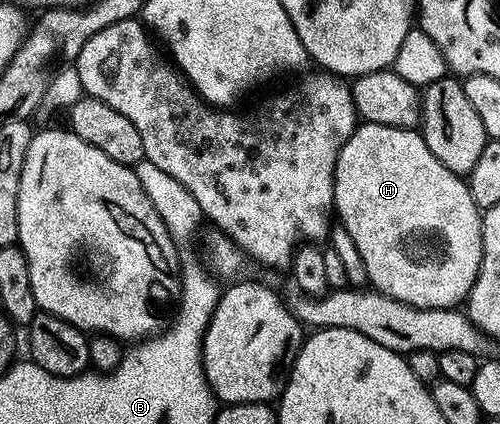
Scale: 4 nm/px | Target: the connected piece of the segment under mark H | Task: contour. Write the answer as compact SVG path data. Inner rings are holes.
M360 123L356 127L355 133L349 138L349 142L345 142L345 146L337 158L333 212L338 223L343 224L345 230L349 232L350 237L356 243L357 251L361 254L361 261L364 262L367 271L367 279L374 291L384 292L389 298L418 308L455 308L466 301L467 295L471 293L471 287L475 285L475 279L483 261L483 217L481 210L476 206L473 194L467 187L464 177L453 174L453 170L441 166L441 162L437 162L433 150L429 150L429 146L416 129Z

